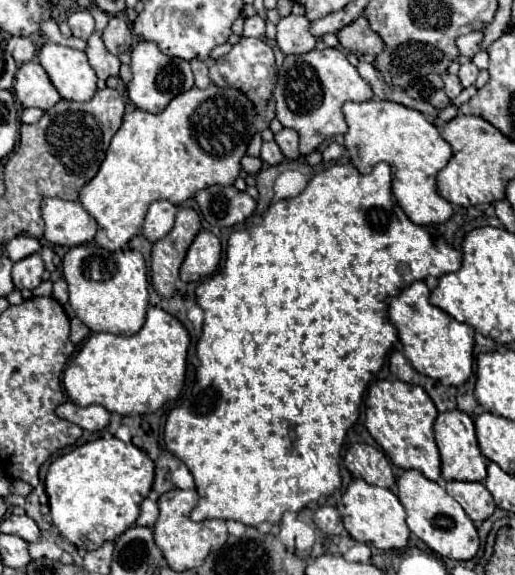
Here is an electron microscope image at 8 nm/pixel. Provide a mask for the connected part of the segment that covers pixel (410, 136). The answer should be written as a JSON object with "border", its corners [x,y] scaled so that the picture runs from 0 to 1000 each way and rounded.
{"border":[[[767,176],[670,179],[666,197],[678,217],[666,252],[697,301],[717,301],[732,283],[748,280],[763,290],[763,339],[790,377],[810,391],[852,391],[880,374],[880,360],[849,332],[849,301],[880,273],[880,259],[860,245],[852,221],[817,193],[794,190]]]}

